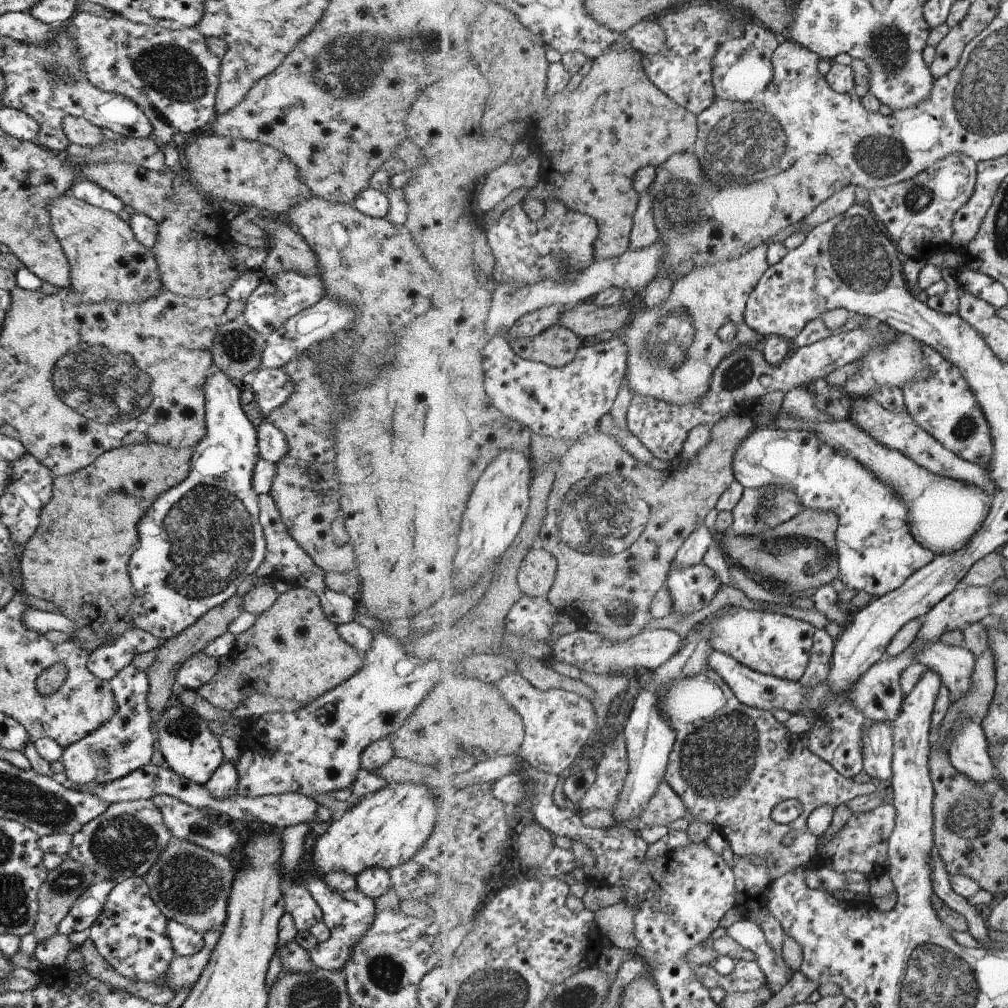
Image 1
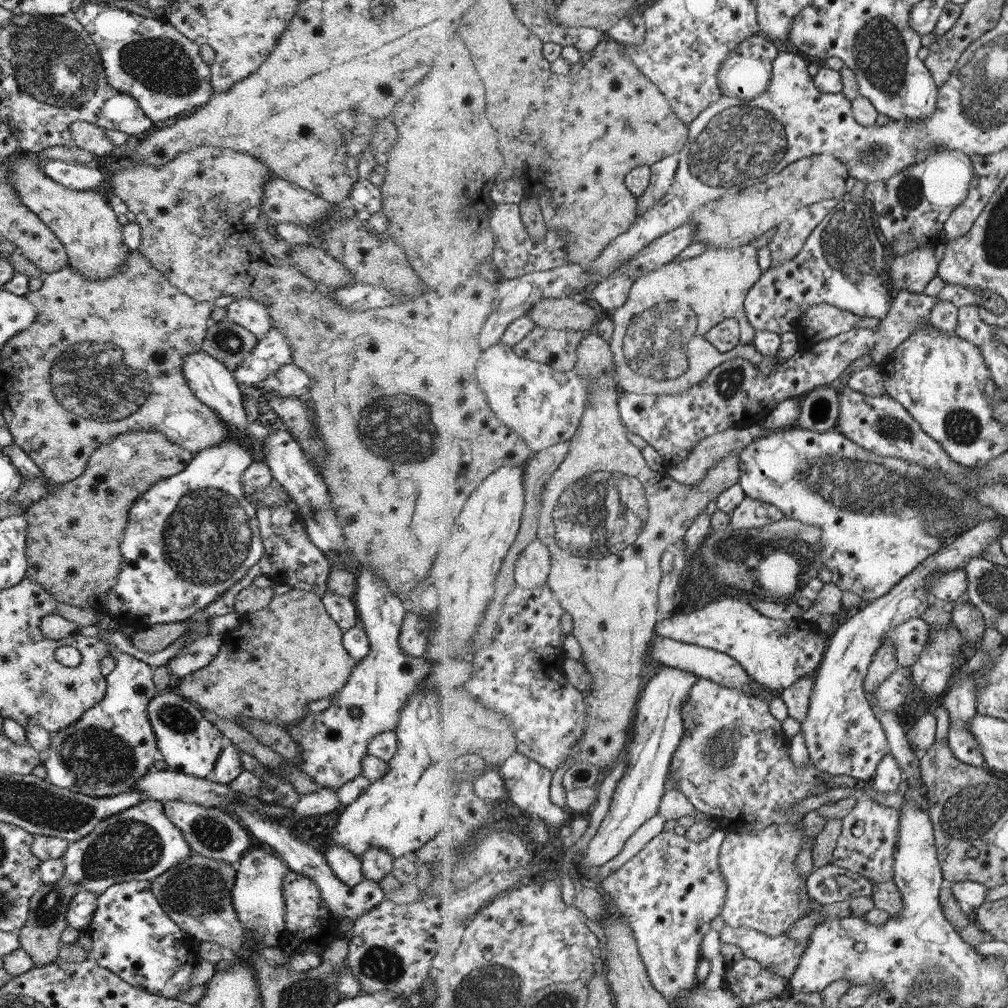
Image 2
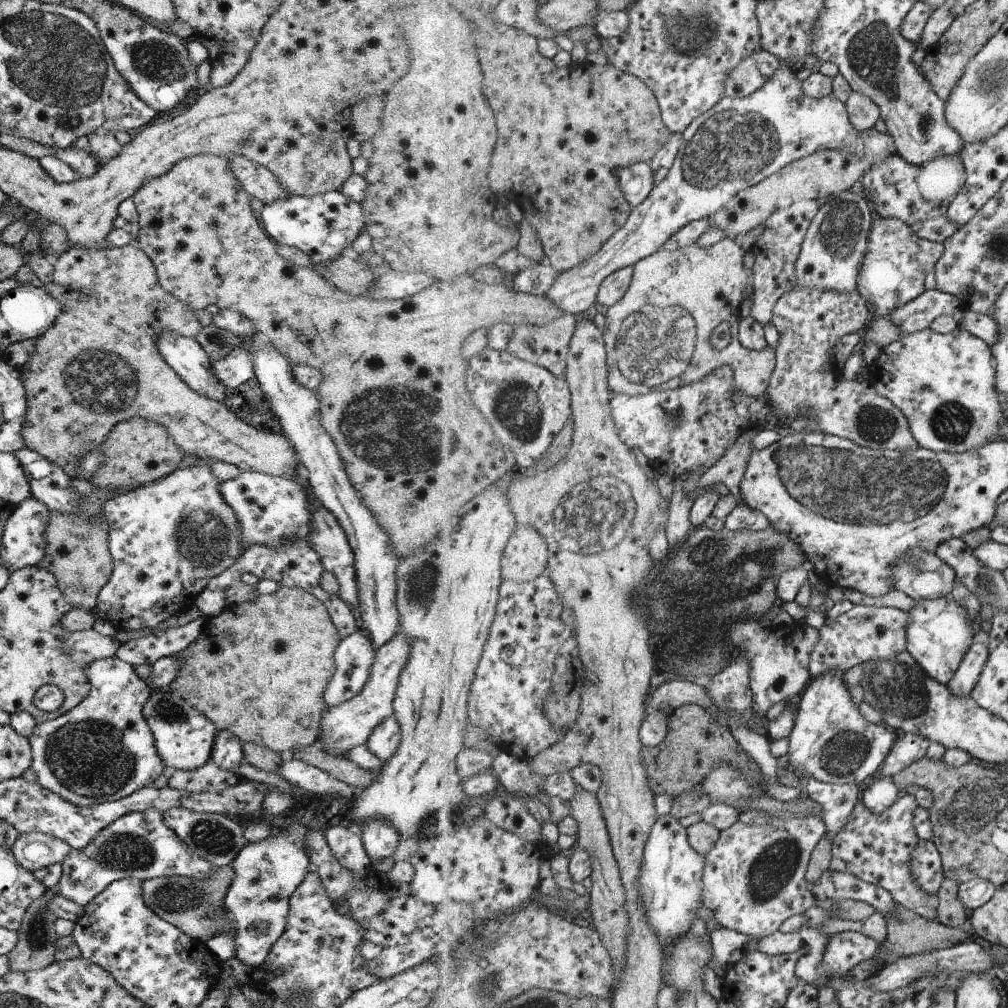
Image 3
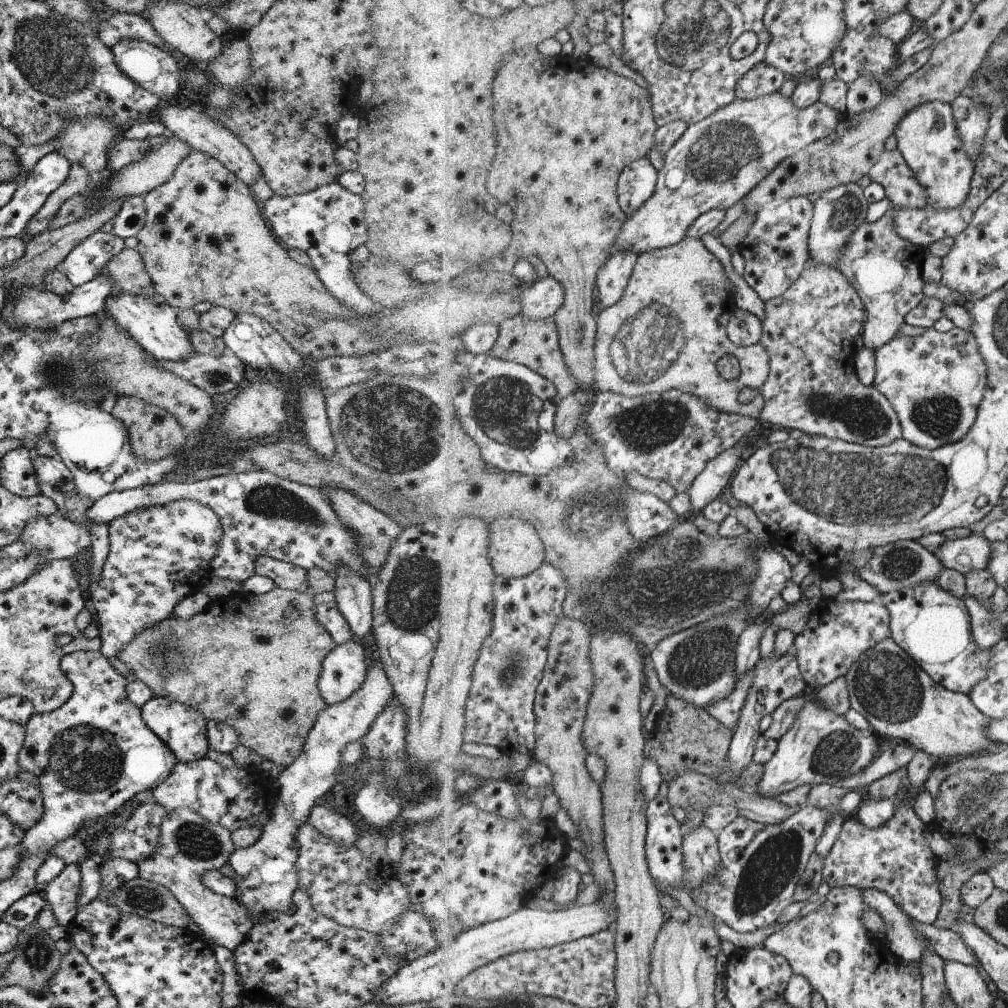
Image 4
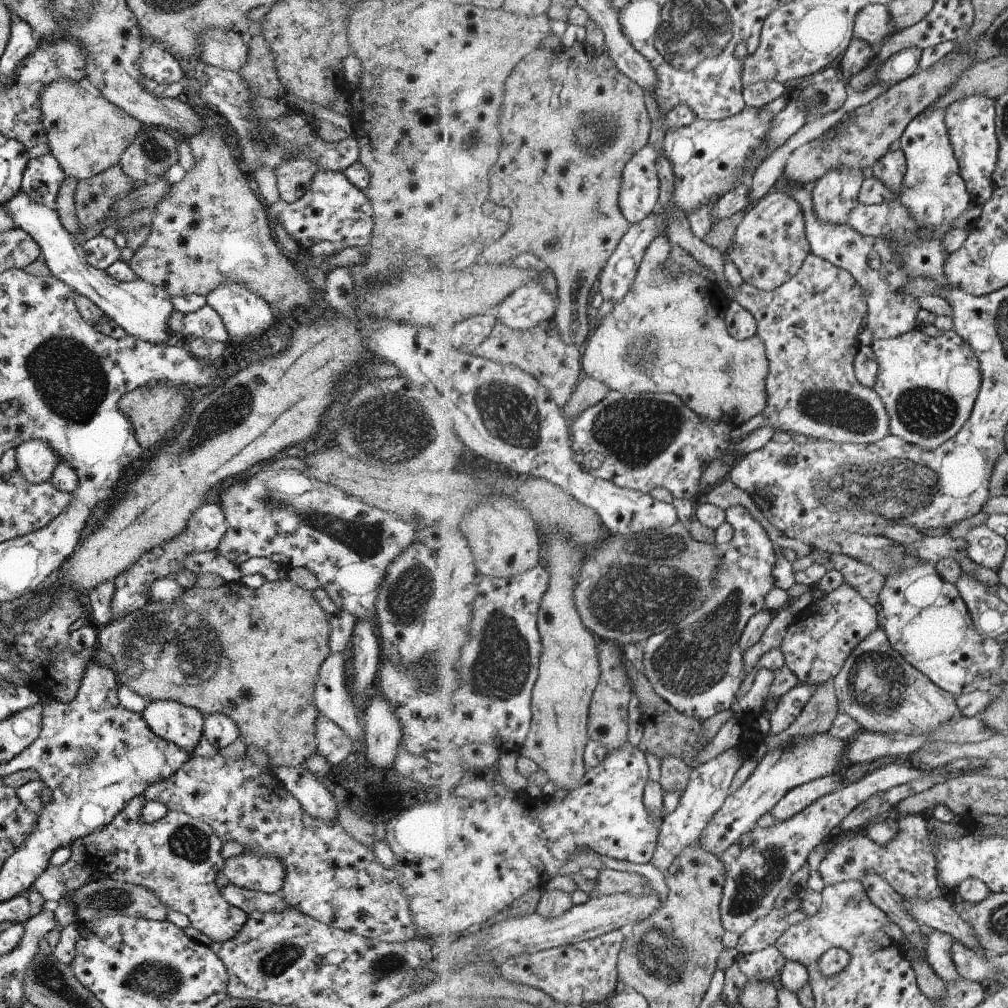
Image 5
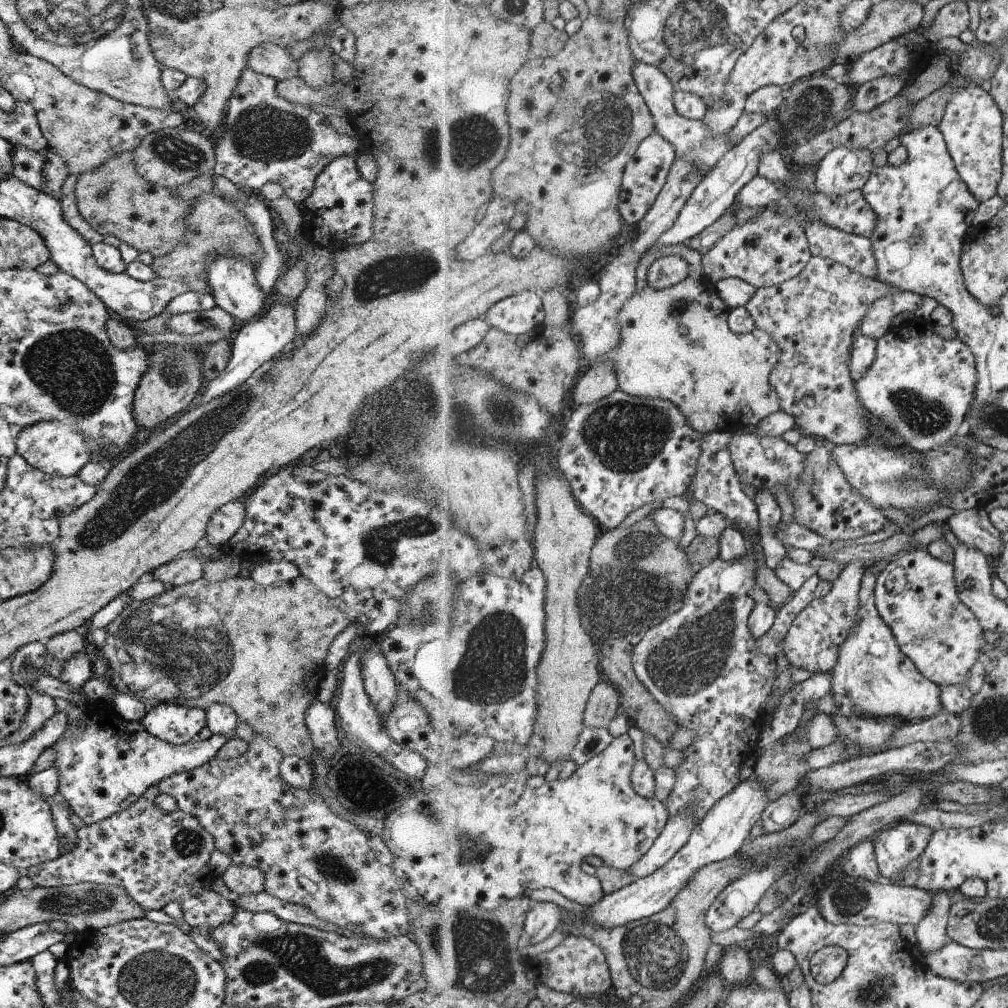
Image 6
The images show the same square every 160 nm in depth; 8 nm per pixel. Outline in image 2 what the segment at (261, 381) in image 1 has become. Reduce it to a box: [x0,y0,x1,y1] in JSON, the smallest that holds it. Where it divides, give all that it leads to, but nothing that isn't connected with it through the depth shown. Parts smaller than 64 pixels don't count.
[259,362,310,399]

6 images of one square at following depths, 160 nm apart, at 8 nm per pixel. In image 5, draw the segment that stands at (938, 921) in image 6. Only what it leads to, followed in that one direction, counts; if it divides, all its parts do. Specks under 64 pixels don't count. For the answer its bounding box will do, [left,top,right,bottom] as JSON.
[927,930,963,983]

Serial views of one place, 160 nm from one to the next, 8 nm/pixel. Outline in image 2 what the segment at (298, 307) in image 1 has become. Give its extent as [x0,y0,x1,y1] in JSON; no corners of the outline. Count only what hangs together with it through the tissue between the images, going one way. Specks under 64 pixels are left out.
[226,298,272,339]

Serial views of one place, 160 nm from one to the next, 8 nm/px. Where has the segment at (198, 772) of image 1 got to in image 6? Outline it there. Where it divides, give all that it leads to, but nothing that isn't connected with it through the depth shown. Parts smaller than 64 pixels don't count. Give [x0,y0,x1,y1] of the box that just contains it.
[140,703,205,745]

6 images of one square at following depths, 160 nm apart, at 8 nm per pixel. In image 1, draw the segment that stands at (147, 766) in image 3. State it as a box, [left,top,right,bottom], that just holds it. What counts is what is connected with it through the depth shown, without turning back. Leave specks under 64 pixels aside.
[60,664,156,785]

